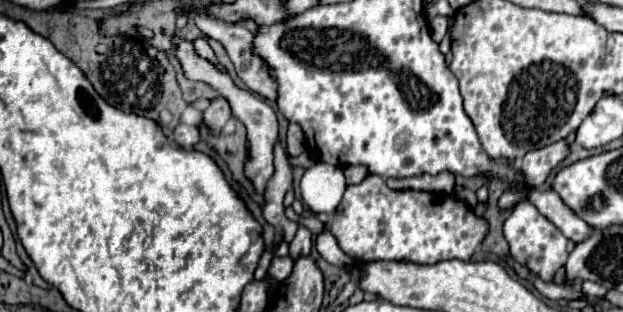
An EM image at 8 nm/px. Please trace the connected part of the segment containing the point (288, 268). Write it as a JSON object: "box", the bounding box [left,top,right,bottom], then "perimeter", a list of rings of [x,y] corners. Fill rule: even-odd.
{"box":[269,255,295,281],"perimeter":[[[289,255],[287,257],[273,257],[271,267],[269,267],[269,275],[275,277],[277,281],[285,281],[291,275],[293,265],[295,265],[295,261]]]}

